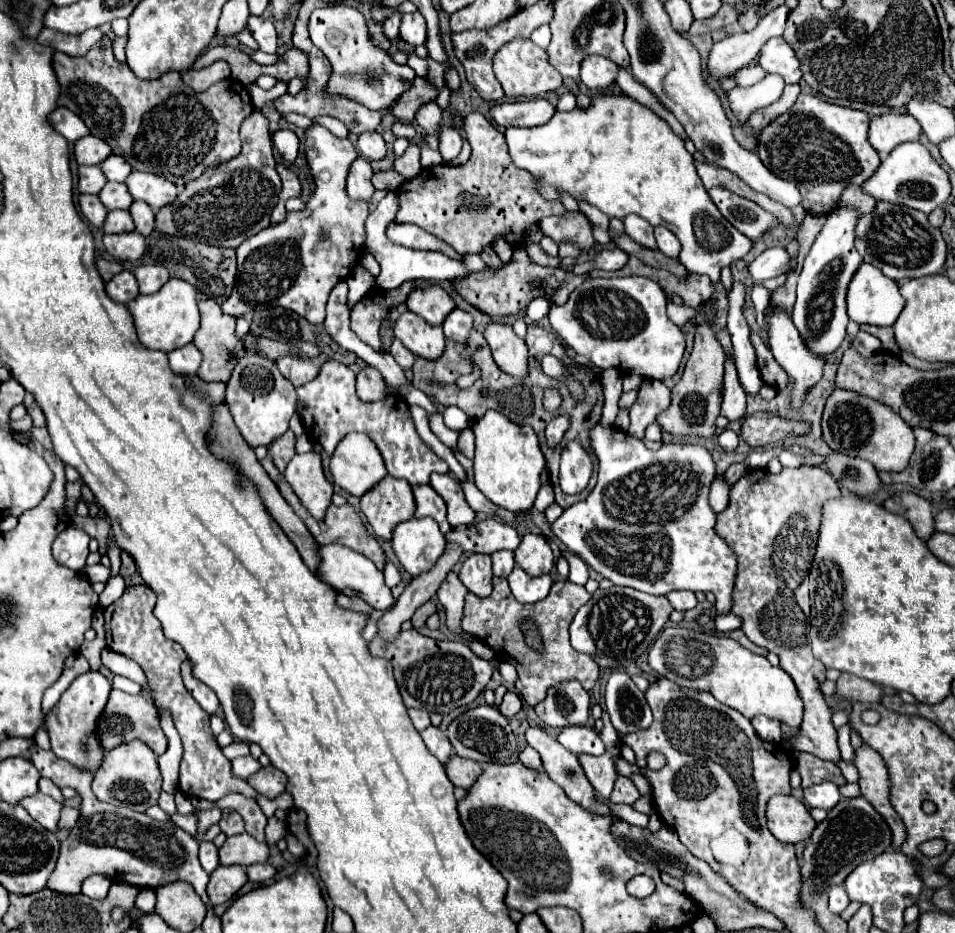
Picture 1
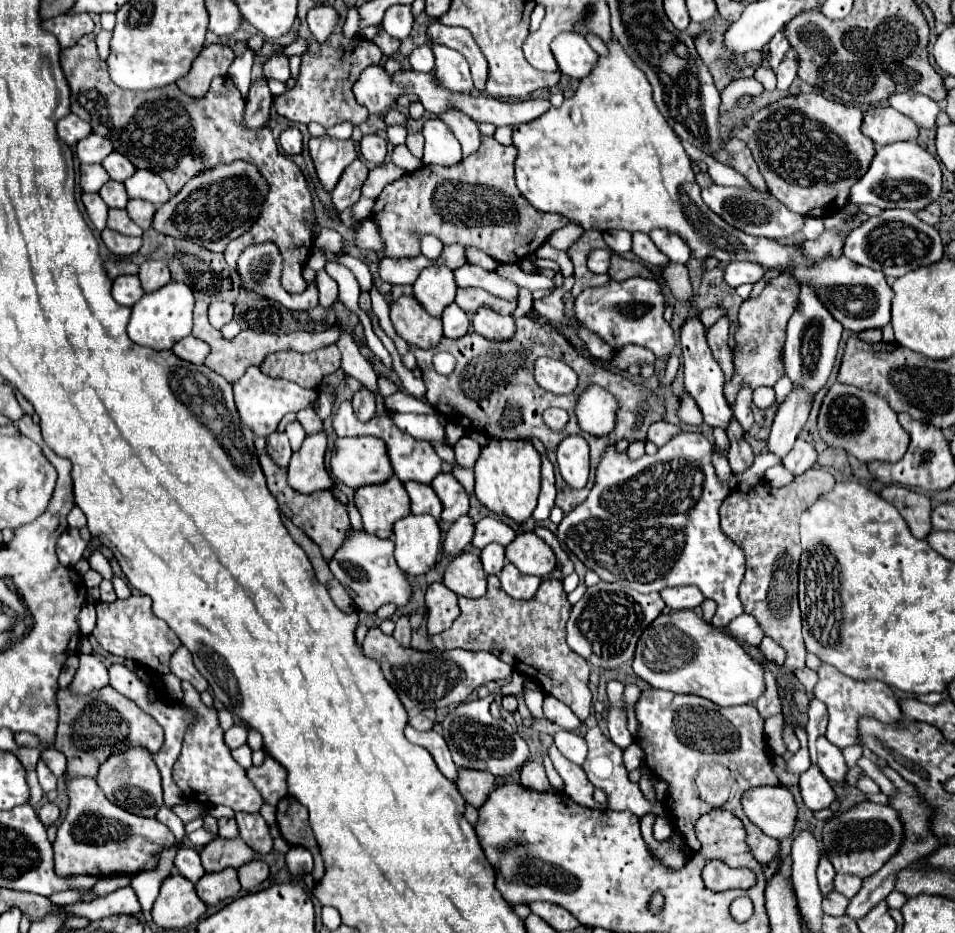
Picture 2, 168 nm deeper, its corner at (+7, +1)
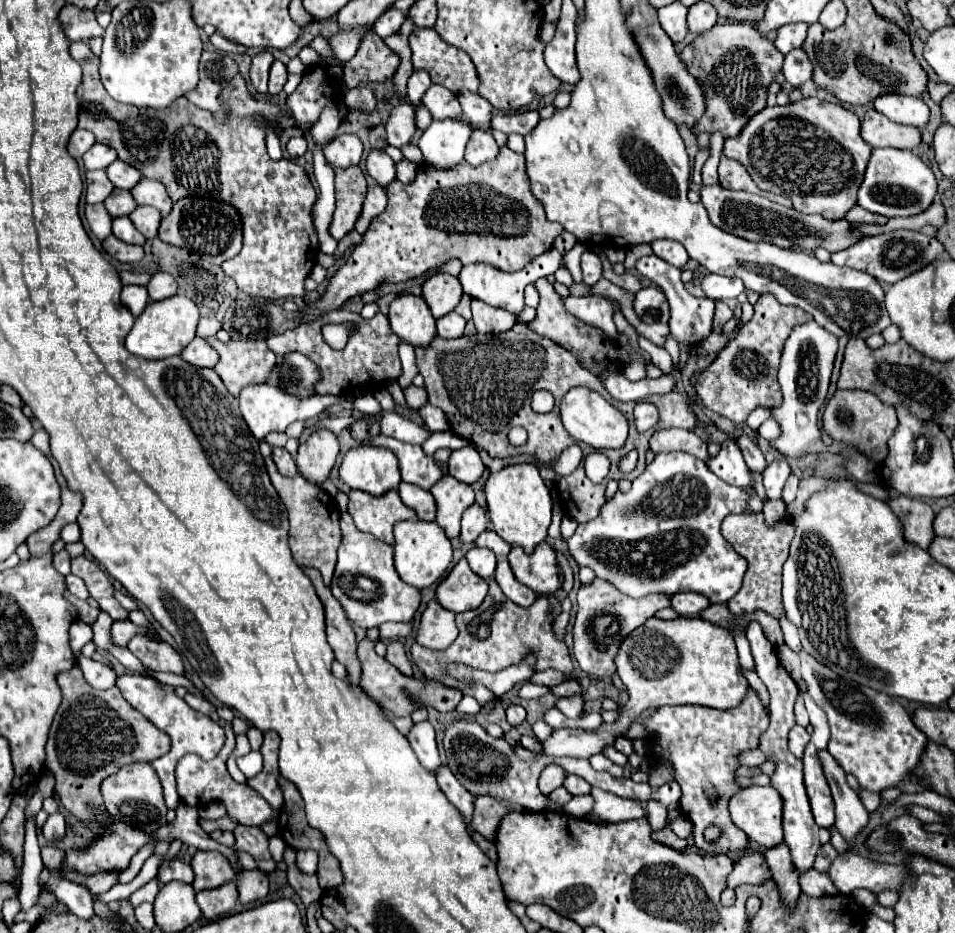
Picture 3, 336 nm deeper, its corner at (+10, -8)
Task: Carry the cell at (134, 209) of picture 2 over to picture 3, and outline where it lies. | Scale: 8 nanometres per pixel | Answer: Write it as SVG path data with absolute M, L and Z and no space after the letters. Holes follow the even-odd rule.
M136 207L136 211L130 213L130 219L146 239L154 239L158 235L158 227L160 227L160 221L162 221L162 215L160 215L158 209Z

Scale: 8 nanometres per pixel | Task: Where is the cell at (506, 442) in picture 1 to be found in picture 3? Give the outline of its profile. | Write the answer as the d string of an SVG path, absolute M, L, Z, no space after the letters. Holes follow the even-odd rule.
M522 463L522 467L504 467L492 473L486 481L486 509L492 519L494 531L512 547L522 547L524 553L532 555L536 545L548 537L552 523L552 499L534 465Z

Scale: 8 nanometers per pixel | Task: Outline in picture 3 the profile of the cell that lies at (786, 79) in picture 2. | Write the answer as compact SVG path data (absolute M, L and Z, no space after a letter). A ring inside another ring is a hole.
M802 47L794 49L794 51L790 51L786 55L782 75L788 81L788 85L792 85L792 87L796 87L796 85L800 87L802 83L812 79L814 67L812 67L812 61L808 59L808 55L806 55L806 51Z

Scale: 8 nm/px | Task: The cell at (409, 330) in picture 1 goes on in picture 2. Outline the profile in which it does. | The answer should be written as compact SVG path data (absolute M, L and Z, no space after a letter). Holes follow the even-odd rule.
M401 296L391 304L391 322L395 332L409 344L429 350L443 338L441 318L429 318L413 296Z

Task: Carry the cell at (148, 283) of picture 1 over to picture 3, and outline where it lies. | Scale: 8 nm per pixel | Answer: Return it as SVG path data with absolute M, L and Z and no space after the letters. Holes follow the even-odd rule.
M156 273L150 283L148 283L148 293L150 293L150 301L162 301L162 299L168 299L172 295L176 295L176 281L172 275L168 273Z

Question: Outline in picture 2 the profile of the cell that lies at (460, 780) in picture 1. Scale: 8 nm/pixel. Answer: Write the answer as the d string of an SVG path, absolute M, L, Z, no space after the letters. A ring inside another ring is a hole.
M459 768L459 776L457 776L455 784L457 784L457 790L461 792L461 796L469 804L479 808L481 802L485 802L489 790L493 790L493 786L497 786L497 780L493 774L483 772L483 770Z

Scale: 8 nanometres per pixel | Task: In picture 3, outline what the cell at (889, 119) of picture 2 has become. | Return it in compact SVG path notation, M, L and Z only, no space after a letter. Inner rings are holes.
M868 109L864 115L862 139L870 147L896 147L910 151L914 151L922 143L922 135L916 127L894 123L874 109Z

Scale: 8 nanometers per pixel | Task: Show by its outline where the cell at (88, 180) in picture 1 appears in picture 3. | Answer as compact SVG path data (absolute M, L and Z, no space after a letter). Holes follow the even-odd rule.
M88 171L86 173L86 201L88 203L102 203L112 191L114 185L110 183L106 171Z

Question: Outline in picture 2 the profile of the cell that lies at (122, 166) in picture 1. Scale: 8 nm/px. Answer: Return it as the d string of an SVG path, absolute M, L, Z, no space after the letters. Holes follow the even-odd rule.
M111 152L101 162L101 166L107 170L107 174L109 174L111 180L119 180L119 182L125 182L129 176L135 174L135 166L125 156L121 156L119 152Z

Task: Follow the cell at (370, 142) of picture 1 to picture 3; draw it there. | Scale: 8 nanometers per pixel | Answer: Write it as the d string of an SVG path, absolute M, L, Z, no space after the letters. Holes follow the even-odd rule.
M382 149L370 151L366 159L366 171L378 185L390 185L396 179L396 163Z

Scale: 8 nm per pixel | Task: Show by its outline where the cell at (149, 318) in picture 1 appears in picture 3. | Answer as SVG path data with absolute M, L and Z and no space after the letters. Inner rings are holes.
M174 295L164 301L148 303L144 313L136 319L132 331L126 337L126 349L144 359L166 359L172 355L180 355L184 347L196 337L196 325L198 325L198 307L192 299L184 295Z

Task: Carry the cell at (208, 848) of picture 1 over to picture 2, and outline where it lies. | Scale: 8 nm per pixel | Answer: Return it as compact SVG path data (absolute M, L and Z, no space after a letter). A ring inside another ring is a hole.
M181 846L177 856L175 856L175 868L177 868L179 874L183 874L193 884L205 874L205 868L201 864L201 856L199 856L199 852L195 848Z

